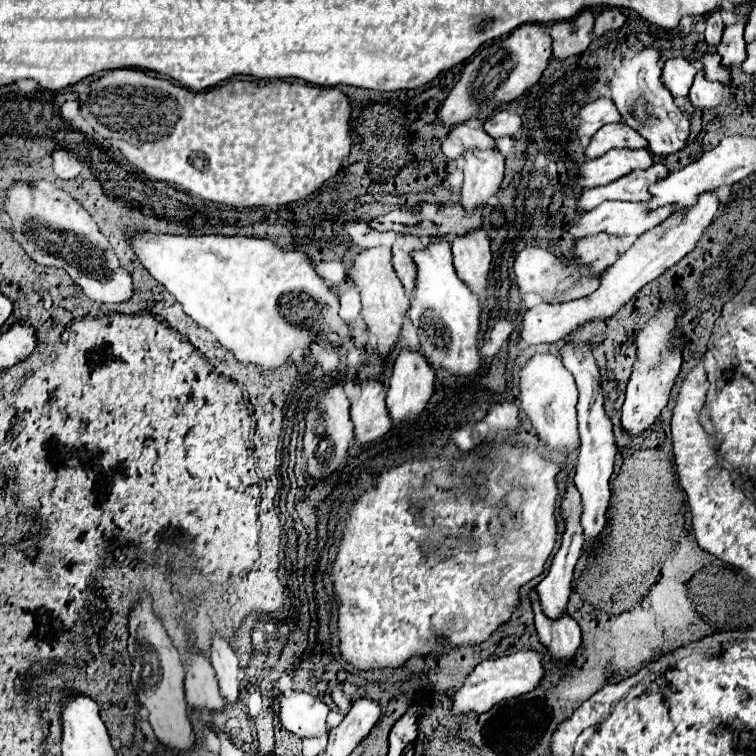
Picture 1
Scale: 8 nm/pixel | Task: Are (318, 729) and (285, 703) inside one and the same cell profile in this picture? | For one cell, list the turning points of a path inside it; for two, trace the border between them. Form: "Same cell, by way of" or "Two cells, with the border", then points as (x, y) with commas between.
Same cell, by way of (302, 720)

